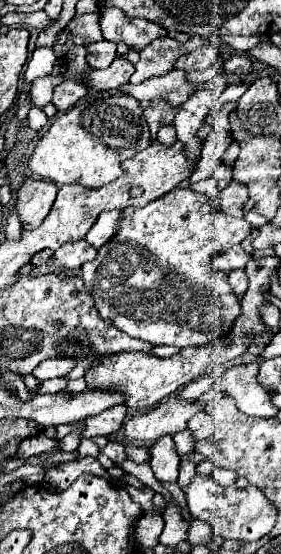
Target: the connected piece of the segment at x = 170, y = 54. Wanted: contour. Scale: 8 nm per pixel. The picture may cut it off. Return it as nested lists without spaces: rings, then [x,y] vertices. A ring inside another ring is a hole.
[[[169,35],[153,41],[151,45],[147,45],[141,53],[139,53],[139,63],[135,65],[135,73],[131,75],[133,83],[141,83],[147,77],[153,75],[165,75],[173,69],[175,61],[185,55],[191,53],[193,49],[205,45],[207,39],[201,37],[189,37],[187,43],[179,43],[175,39],[171,39]]]

